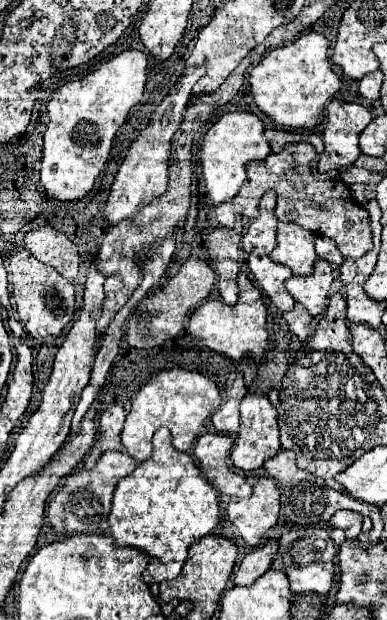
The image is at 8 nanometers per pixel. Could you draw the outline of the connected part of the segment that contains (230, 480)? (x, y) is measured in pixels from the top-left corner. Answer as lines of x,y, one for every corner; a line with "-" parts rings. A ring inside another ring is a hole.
203,434
195,444
195,456
201,462
201,470
217,492
227,496
247,498
251,496
251,486
245,476
233,470
229,464
229,452
233,448
233,438
227,434

